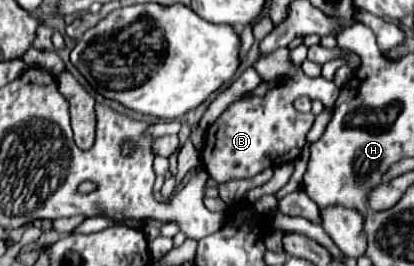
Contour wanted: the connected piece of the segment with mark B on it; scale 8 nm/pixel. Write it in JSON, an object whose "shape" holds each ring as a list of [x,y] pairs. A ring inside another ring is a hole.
{"shape":[[[280,47],[268,55],[260,55],[254,69],[264,81],[276,77],[288,77],[284,87],[274,87],[266,91],[264,97],[252,95],[242,101],[232,103],[210,129],[206,131],[206,145],[202,149],[202,161],[208,175],[216,183],[226,183],[232,179],[246,179],[260,173],[264,167],[276,167],[282,163],[292,163],[298,159],[302,147],[306,145],[306,135],[312,129],[312,115],[304,115],[294,109],[292,101],[296,97],[308,96],[320,99],[324,107],[332,107],[340,89],[324,77],[306,77],[300,67],[292,65],[288,59],[288,49]]]}

